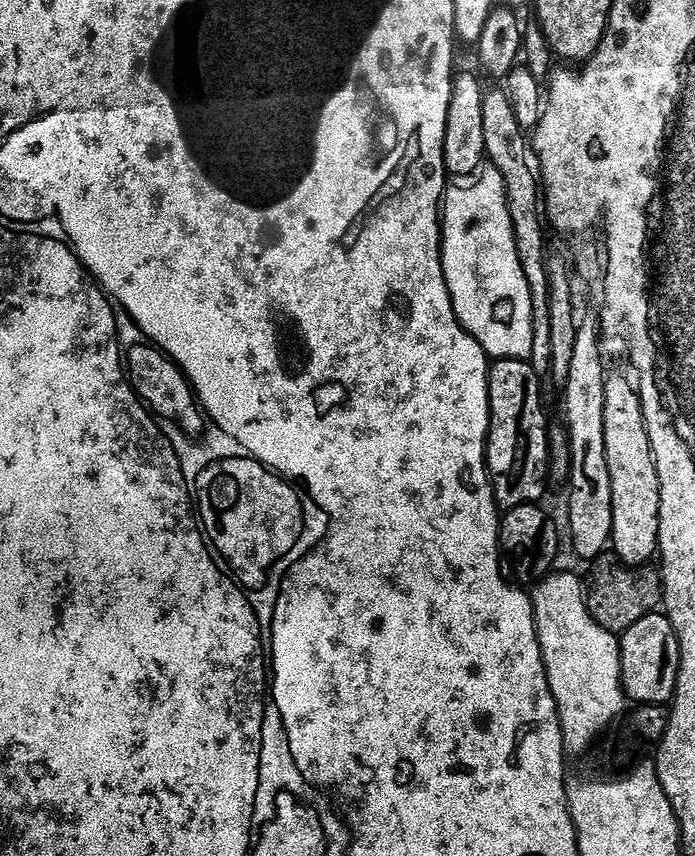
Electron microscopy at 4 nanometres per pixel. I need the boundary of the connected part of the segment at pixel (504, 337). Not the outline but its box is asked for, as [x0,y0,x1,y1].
[440,162,534,360]

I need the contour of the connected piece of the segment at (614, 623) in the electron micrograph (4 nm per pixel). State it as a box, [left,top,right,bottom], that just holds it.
[584,558,662,634]

